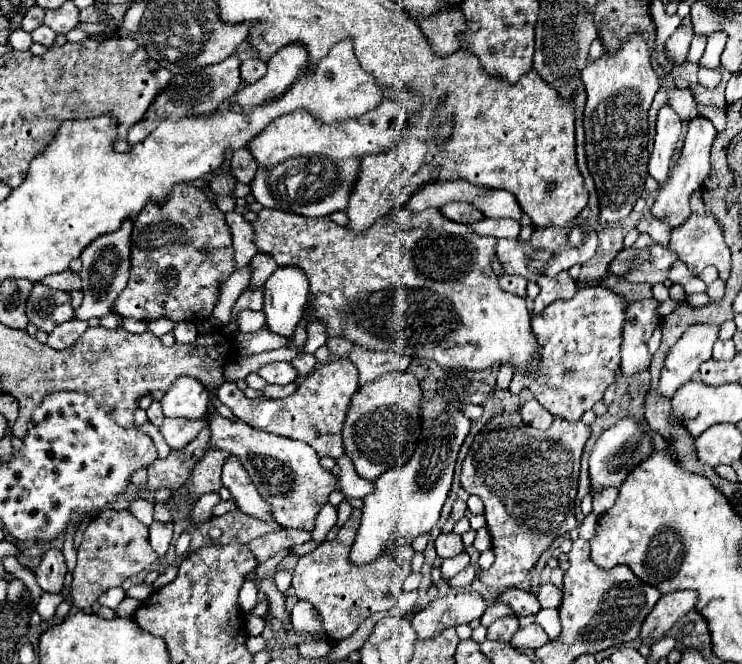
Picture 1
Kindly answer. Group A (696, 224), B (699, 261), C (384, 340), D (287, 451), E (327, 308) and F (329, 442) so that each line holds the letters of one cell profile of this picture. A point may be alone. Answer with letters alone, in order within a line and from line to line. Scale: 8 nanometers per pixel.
A B
C E
D
F

